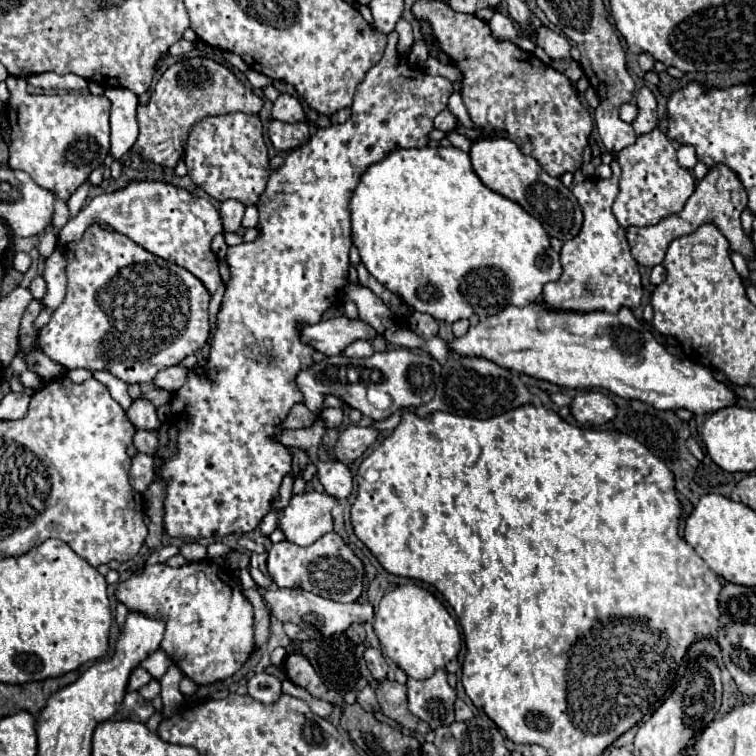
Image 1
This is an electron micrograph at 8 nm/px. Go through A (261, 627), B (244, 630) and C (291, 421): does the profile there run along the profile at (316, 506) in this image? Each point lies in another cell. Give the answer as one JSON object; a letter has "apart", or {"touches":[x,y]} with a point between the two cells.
{"A":"apart","B":"apart","C":"apart"}

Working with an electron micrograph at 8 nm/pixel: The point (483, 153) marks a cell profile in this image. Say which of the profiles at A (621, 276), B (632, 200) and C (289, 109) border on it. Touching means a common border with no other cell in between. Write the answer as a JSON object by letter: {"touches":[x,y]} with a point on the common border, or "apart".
{"A":{"touches":[581,211]},"B":"apart","C":"apart"}

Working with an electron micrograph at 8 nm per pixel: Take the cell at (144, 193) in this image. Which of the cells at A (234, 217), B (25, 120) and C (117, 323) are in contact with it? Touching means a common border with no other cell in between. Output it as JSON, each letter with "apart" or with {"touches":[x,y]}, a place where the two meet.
{"A":{"touches":[220,219]},"B":{"touches":[59,230]},"C":{"touches":[146,250]}}

